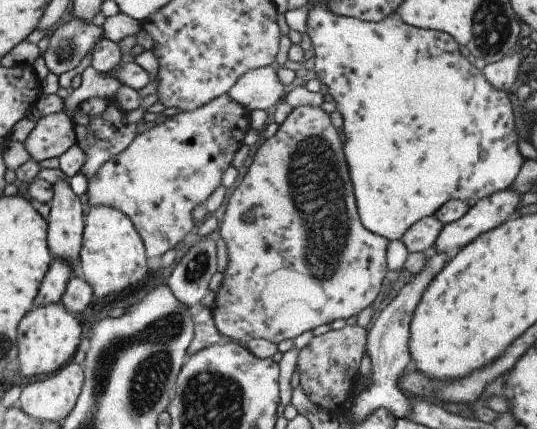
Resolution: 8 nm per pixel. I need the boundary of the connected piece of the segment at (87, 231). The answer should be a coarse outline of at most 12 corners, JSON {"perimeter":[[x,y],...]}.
{"perimeter":[[112,207],[84,216],[79,275],[93,299],[146,274],[131,220]]}

